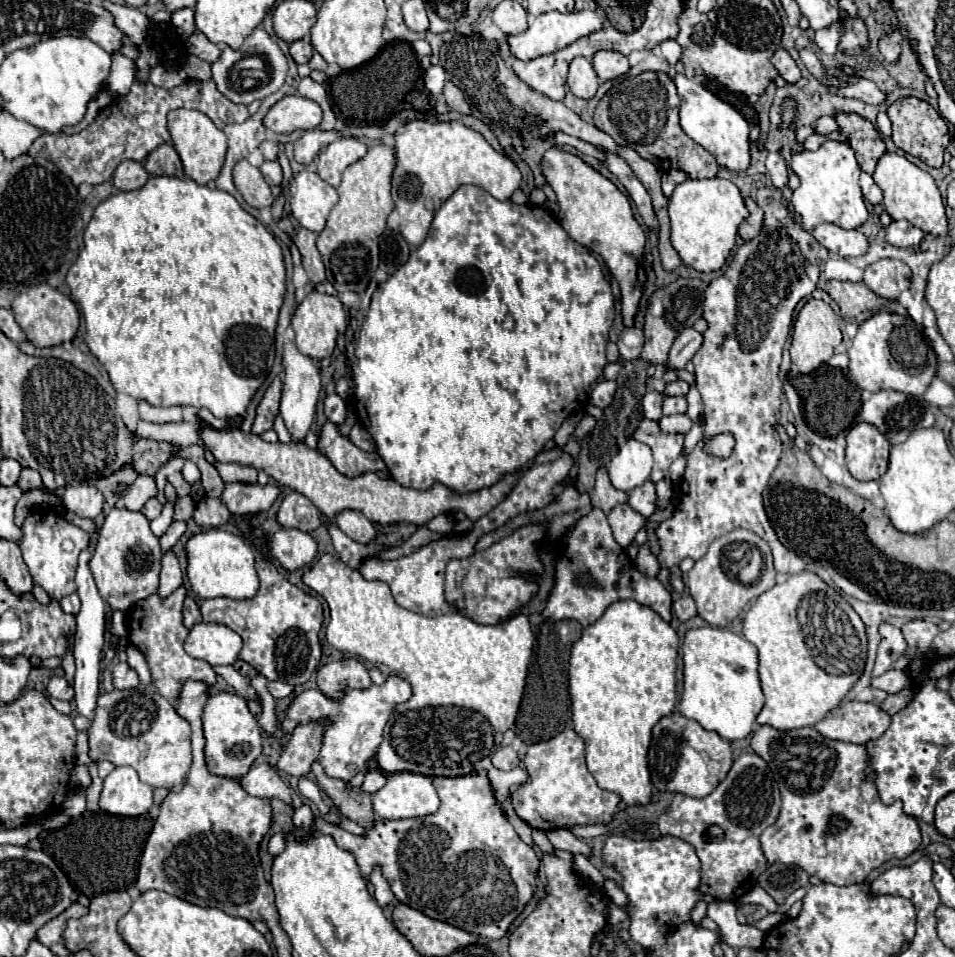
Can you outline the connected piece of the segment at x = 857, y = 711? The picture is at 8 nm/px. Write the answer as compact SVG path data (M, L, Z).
M849 701L827 713L815 729L827 739L863 745L873 737L879 737L889 727L889 721L891 715L879 705Z

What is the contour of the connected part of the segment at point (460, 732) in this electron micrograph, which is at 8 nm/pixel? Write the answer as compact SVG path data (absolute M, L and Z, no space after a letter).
M329 553L321 555L317 563L303 573L303 583L319 593L331 609L331 619L327 625L329 645L341 653L361 657L369 665L375 665L383 675L397 675L413 687L411 699L395 705L385 725L383 743L377 751L381 771L409 771L427 777L461 777L487 771L495 751L495 735L499 747L503 733L515 721L521 703L533 651L529 617L517 615L499 625L479 625L457 611L439 617L425 617L397 605L387 583L367 581L357 569L347 567L339 557Z

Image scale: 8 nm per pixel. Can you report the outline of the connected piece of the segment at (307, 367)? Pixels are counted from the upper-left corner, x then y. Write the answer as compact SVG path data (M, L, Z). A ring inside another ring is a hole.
M285 343L283 347L283 369L285 369L285 377L283 377L283 393L281 393L281 417L289 433L293 435L293 439L303 441L313 423L313 415L315 415L319 391L321 391L319 369L309 357L303 357L297 351L295 343Z

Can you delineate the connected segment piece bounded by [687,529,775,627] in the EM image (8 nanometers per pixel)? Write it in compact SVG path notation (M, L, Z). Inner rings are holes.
M735 529L735 531L731 531L731 533L727 533L727 535L719 537L719 539L715 539L709 545L709 551L699 561L695 561L693 569L687 573L687 587L689 587L691 597L697 603L697 615L703 617L713 627L725 627L727 623L731 623L743 611L743 607L751 599L759 597L761 593L765 593L767 589L771 589L773 585L775 585L775 569L773 569L771 549L769 549L769 545L761 537L757 537L755 533L751 533L747 529ZM733 543L747 543L749 547L757 547L757 551L761 553L763 567L759 571L759 577L753 583L739 581L737 579L737 567L729 567L727 565L727 561L725 561L725 547L729 547Z

